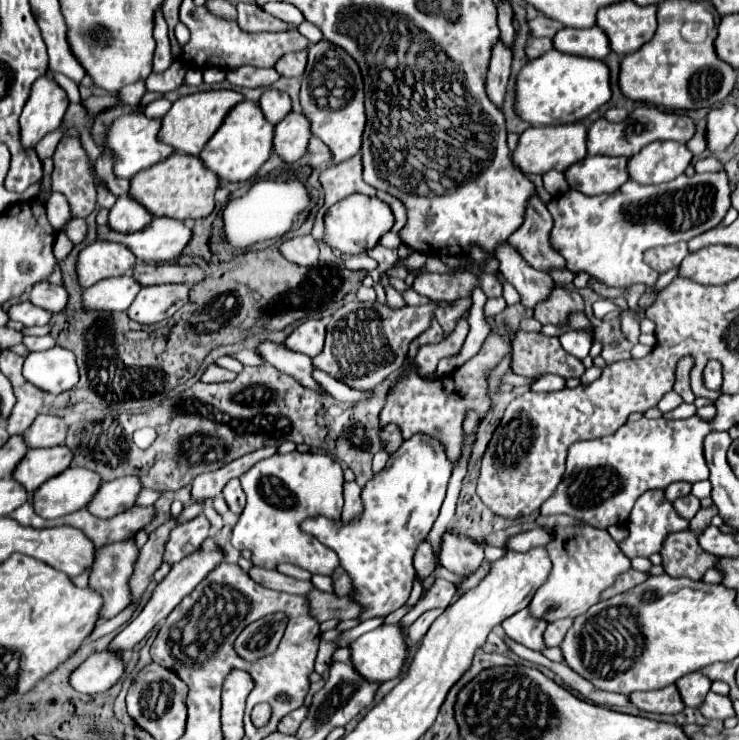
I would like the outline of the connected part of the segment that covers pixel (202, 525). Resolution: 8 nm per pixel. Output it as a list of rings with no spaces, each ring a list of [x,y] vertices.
[[[198,514],[190,522],[178,524],[168,536],[166,550],[164,550],[164,562],[172,566],[180,562],[184,556],[192,554],[196,546],[202,546],[202,542],[208,538],[208,532],[210,532],[210,522],[204,514]]]

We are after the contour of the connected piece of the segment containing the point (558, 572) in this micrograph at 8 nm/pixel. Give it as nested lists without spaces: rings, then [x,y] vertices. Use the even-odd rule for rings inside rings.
[[[590,524],[556,528],[554,540],[548,544],[548,552],[552,558],[550,578],[538,588],[528,606],[534,618],[542,618],[546,622],[584,614],[600,600],[600,592],[606,590],[618,574],[630,570],[630,560],[624,556],[616,540],[606,530],[592,528]]]

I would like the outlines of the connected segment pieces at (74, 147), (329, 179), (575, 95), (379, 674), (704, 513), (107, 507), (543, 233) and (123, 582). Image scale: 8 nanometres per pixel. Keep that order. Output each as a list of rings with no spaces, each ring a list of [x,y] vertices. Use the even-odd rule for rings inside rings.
[[[74,136],[62,138],[54,152],[52,190],[62,192],[68,198],[72,216],[76,218],[86,218],[96,208],[92,162],[82,148],[82,142]]]
[[[360,154],[340,162],[340,164],[332,164],[330,168],[326,168],[320,176],[320,182],[322,182],[322,188],[324,188],[324,210],[318,214],[316,218],[316,224],[312,228],[312,236],[316,240],[322,240],[322,232],[324,232],[324,222],[322,222],[322,216],[324,212],[340,202],[342,198],[350,196],[350,194],[366,194],[366,196],[376,196],[376,188],[368,186],[364,180],[362,180],[362,160],[360,160]]]
[[[550,50],[530,60],[516,80],[516,112],[534,126],[570,124],[584,120],[612,96],[610,70],[602,60]]]
[[[398,624],[386,626],[360,636],[350,646],[350,664],[368,682],[388,682],[396,678],[404,666],[408,646],[406,634]]]
[[[714,504],[710,508],[702,508],[696,518],[692,518],[690,530],[668,534],[660,550],[662,568],[668,576],[700,580],[704,572],[716,564],[716,556],[704,552],[696,540],[700,530],[704,530],[716,514],[718,510]]]
[[[122,476],[112,482],[104,482],[88,504],[88,512],[98,518],[112,518],[136,504],[140,494],[140,478],[136,476]]]
[[[538,196],[528,200],[524,222],[512,238],[508,238],[508,244],[512,244],[526,262],[536,270],[550,270],[550,268],[564,268],[564,258],[550,248],[548,236],[552,230],[552,216],[542,204]]]
[[[134,538],[128,542],[108,544],[96,550],[94,570],[90,574],[88,588],[96,590],[104,598],[100,620],[110,620],[130,604],[128,580],[138,558]]]

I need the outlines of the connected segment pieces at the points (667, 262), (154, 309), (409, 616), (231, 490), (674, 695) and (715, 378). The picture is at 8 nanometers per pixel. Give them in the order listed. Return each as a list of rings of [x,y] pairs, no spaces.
[[[678,242],[672,246],[656,246],[644,252],[644,262],[662,274],[670,268],[676,268],[686,254],[688,254],[688,246],[684,242]]]
[[[156,284],[156,286],[144,286],[136,300],[128,308],[128,316],[140,324],[156,324],[160,320],[170,318],[172,312],[180,310],[188,302],[188,292],[190,288],[186,284]]]
[[[436,578],[434,584],[430,586],[430,590],[426,592],[426,596],[422,596],[416,602],[416,606],[410,612],[406,612],[404,618],[398,624],[406,630],[420,614],[424,614],[424,612],[428,612],[432,608],[446,608],[450,604],[450,600],[452,600],[454,594],[456,594],[456,586],[454,584],[448,584],[446,580]]]
[[[234,478],[232,482],[228,482],[226,486],[224,486],[224,500],[226,500],[226,504],[228,504],[228,508],[234,512],[234,514],[242,514],[242,510],[244,510],[244,504],[246,504],[246,494],[244,494],[244,490],[242,490],[242,486],[240,486],[240,480],[238,478]]]
[[[666,686],[650,692],[632,692],[630,702],[640,710],[658,712],[658,714],[678,714],[684,710],[684,702],[676,686]]]
[[[710,360],[703,371],[705,386],[714,391],[719,391],[723,382],[722,365],[716,360]]]

